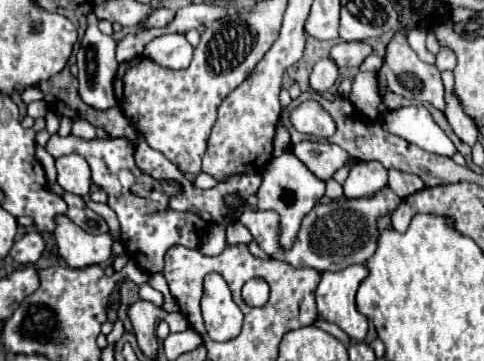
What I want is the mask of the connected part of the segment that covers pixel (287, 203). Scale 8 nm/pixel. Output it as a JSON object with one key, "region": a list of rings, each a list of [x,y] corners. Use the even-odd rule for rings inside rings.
{"region":[[[290,150],[282,156],[276,156],[262,174],[262,184],[258,188],[258,210],[274,210],[280,216],[280,248],[290,250],[296,234],[300,230],[302,218],[320,202],[324,196],[326,184],[320,182]]]}

